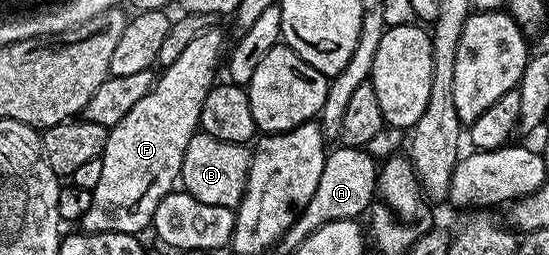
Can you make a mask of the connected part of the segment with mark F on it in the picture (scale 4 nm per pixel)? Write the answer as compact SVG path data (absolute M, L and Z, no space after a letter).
M221 29L204 31L199 33L199 37L195 37L195 41L191 41L191 45L187 45L187 50L181 54L171 65L167 65L156 76L153 90L147 93L147 97L143 97L143 101L138 101L131 109L131 113L127 113L127 117L123 117L123 121L119 121L119 125L109 128L109 136L107 137L107 145L105 151L101 154L103 161L103 173L99 177L99 185L95 188L91 197L91 209L87 209L87 213L83 213L83 217L79 220L79 227L82 232L94 231L95 233L127 233L128 235L140 236L141 230L148 228L155 217L155 209L159 209L159 201L163 201L163 197L167 197L170 191L174 190L175 184L178 182L181 174L181 166L183 165L183 153L187 149L187 141L191 141L191 137L196 135L199 130L199 120L201 110L203 109L203 101L207 97L207 93L215 85L215 80L218 78L217 66L222 66L223 56L227 51L227 43L225 47L225 35Z

